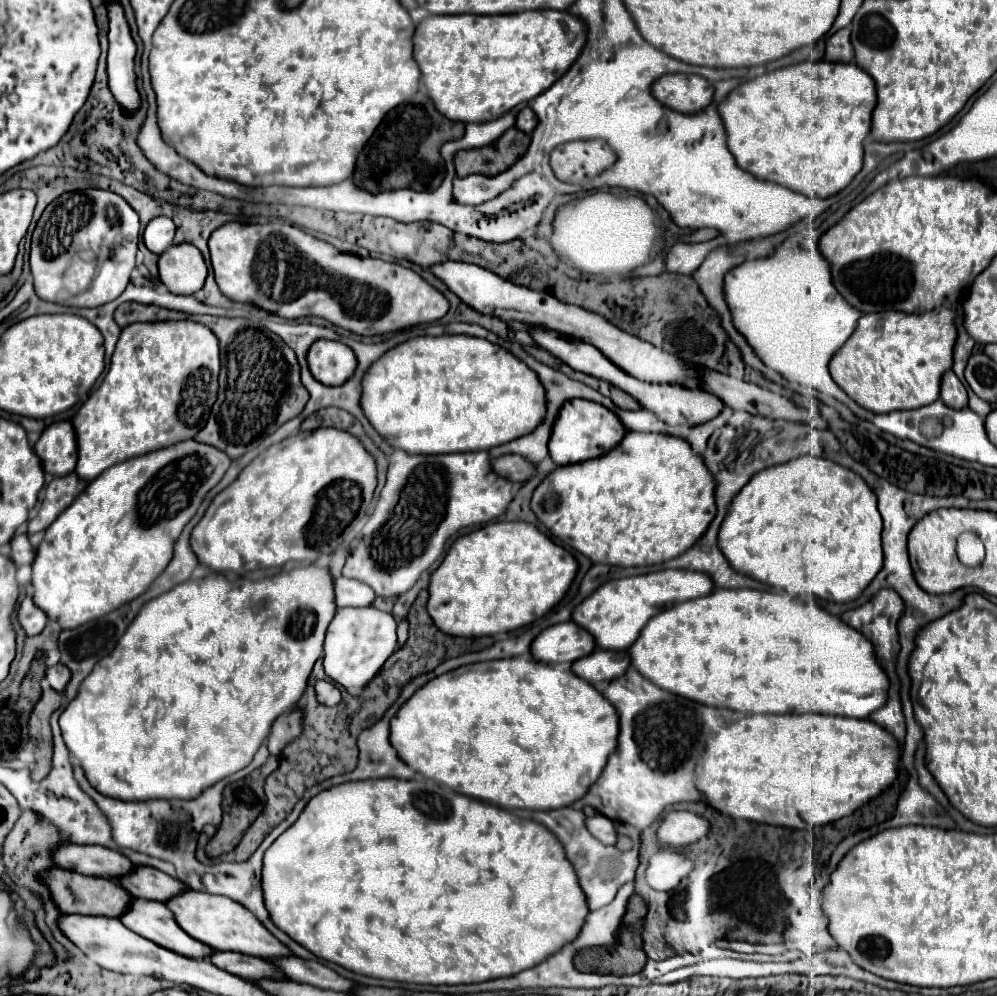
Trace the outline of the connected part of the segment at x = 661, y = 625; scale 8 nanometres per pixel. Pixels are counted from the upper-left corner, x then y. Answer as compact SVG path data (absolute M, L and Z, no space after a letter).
M717 588L709 596L675 604L647 622L629 654L631 664L659 688L707 706L749 714L823 712L867 718L885 706L889 692L889 678L875 646L859 630L825 612L815 600L799 602L799 598L789 598L789 594L765 590Z

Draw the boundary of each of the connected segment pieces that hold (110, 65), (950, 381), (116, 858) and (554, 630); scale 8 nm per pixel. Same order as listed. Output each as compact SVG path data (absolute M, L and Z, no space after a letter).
M119 2L109 6L109 54L107 54L107 78L109 90L117 104L135 114L141 108L141 94L137 90L135 76L135 42L129 34L129 26Z
M949 370L949 372L943 376L943 382L941 382L941 400L943 400L949 408L955 408L955 410L967 408L967 390L965 390L965 386L959 382L959 378L953 374L953 370Z
M61 844L55 848L55 864L71 872L109 880L119 880L135 870L135 864L117 850L79 844Z
M573 620L543 630L531 644L531 654L539 662L575 662L595 650L595 638Z

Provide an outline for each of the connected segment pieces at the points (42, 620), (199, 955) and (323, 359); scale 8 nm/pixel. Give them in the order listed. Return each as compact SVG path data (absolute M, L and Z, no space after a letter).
M25 596L25 600L21 602L19 608L19 622L23 626L23 630L27 632L27 636L35 636L41 634L45 624L47 624L47 614L33 602L31 596Z
M137 898L135 908L131 908L131 912L127 912L121 922L135 934L151 940L153 944L159 944L161 948L167 948L187 958L207 960L215 952L207 944L183 932L181 926L175 922L173 912L165 904L155 904L151 900Z
M317 340L309 348L307 364L315 380L319 380L321 384L341 386L353 376L357 368L357 358L355 352L341 342Z

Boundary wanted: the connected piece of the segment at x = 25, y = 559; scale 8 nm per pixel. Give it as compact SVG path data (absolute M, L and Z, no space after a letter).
M17 534L17 536L13 536L13 540L11 540L11 558L13 558L13 562L15 562L17 566L33 562L35 550L33 550L33 546L29 544L27 534Z

